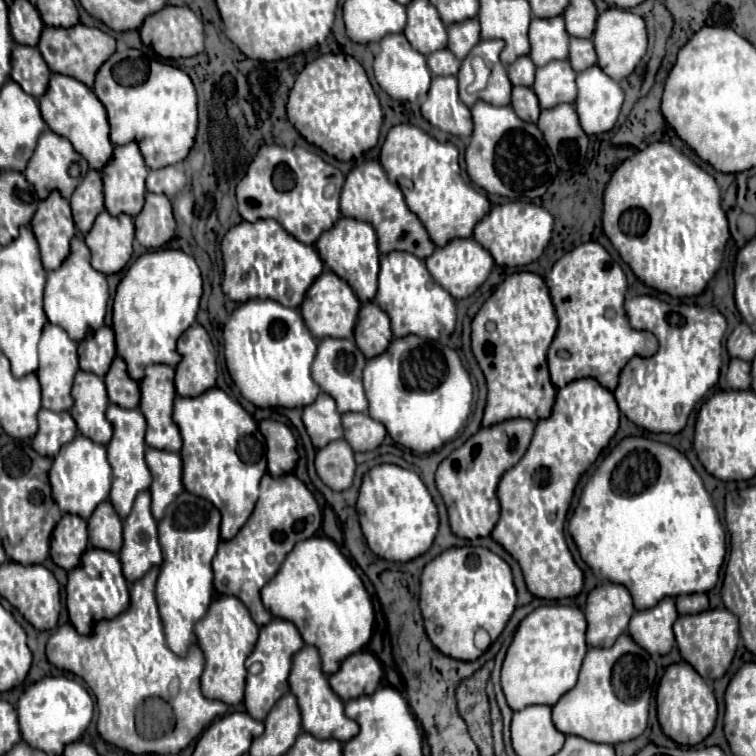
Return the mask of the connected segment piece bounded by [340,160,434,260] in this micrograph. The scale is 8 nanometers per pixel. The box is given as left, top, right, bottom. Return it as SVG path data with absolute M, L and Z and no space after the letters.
M378 160L364 162L350 170L340 194L340 214L348 218L356 218L374 226L378 236L380 254L388 254L392 250L404 250L418 258L428 258L434 252L434 244L424 228L424 224L412 214L406 206L406 200L398 186L394 186Z

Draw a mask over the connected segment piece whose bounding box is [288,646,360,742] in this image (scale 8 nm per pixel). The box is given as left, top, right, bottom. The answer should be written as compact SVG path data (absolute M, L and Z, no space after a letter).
M304 646L296 652L296 658L292 658L292 670L290 670L290 690L298 700L300 714L302 714L302 728L310 732L316 738L336 738L338 742L348 742L358 734L358 724L350 720L344 714L344 702L332 692L328 686L328 678L322 672L320 656L314 646Z

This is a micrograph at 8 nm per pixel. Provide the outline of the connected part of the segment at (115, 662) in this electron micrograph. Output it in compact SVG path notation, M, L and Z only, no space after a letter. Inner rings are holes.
M158 568L148 570L148 574L132 584L130 590L130 606L118 614L112 620L100 620L96 622L92 634L82 636L74 630L72 624L64 624L60 628L54 630L54 634L50 636L48 644L46 644L46 658L50 664L54 664L60 670L68 670L76 676L80 676L90 690L96 696L98 702L98 734L104 742L122 748L130 754L178 754L182 752L198 734L202 734L210 722L214 722L218 716L222 716L228 706L224 702L216 702L216 700L208 700L202 696L200 692L200 674L204 668L204 656L202 650L192 644L186 652L186 656L176 656L164 640L164 632L162 632L162 620L158 616L158 606L156 606L156 594L154 594L154 586L156 586L156 578L158 578ZM146 698L162 698L166 702L170 702L172 710L174 710L174 730L164 736L164 742L150 742L146 738L140 738L136 728L134 728L134 714L136 714L136 706L140 704L140 700Z

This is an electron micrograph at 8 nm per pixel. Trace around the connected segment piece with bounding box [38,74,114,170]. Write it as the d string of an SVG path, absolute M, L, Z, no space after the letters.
M52 74L48 90L38 100L42 118L56 134L68 138L76 152L84 154L94 170L100 170L112 156L112 142L110 142L110 126L106 118L106 110L102 102L96 98L92 88L76 82L76 78L68 78L64 74Z

